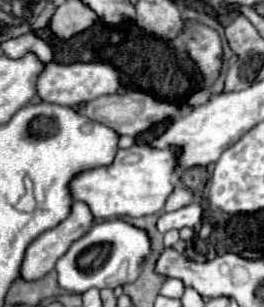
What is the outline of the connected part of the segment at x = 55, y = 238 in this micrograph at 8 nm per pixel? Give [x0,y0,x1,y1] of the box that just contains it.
[20,202,94,280]

